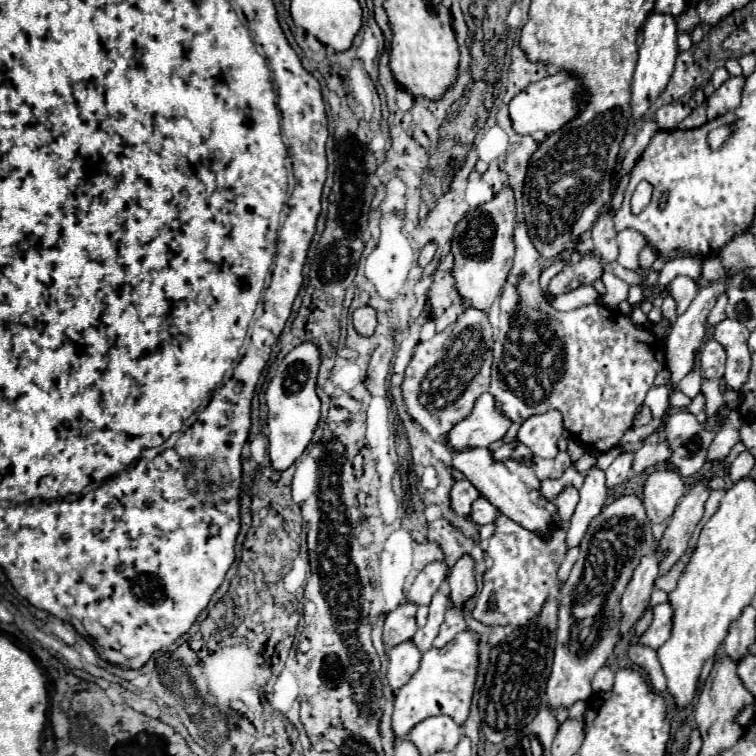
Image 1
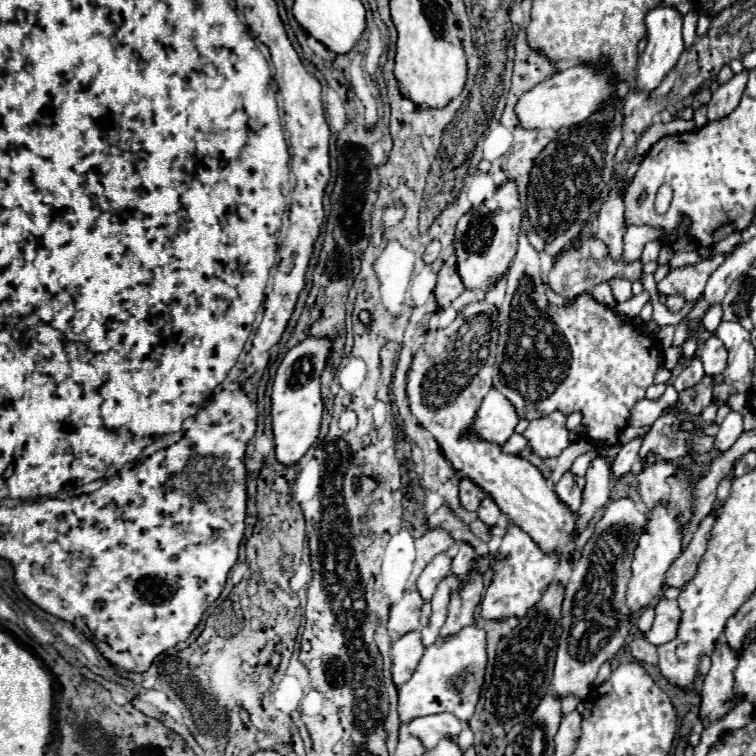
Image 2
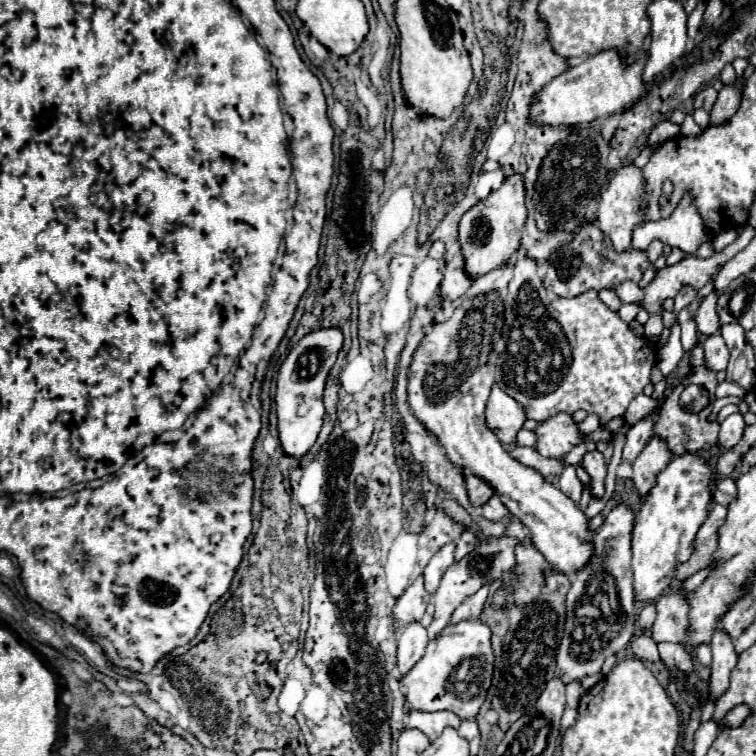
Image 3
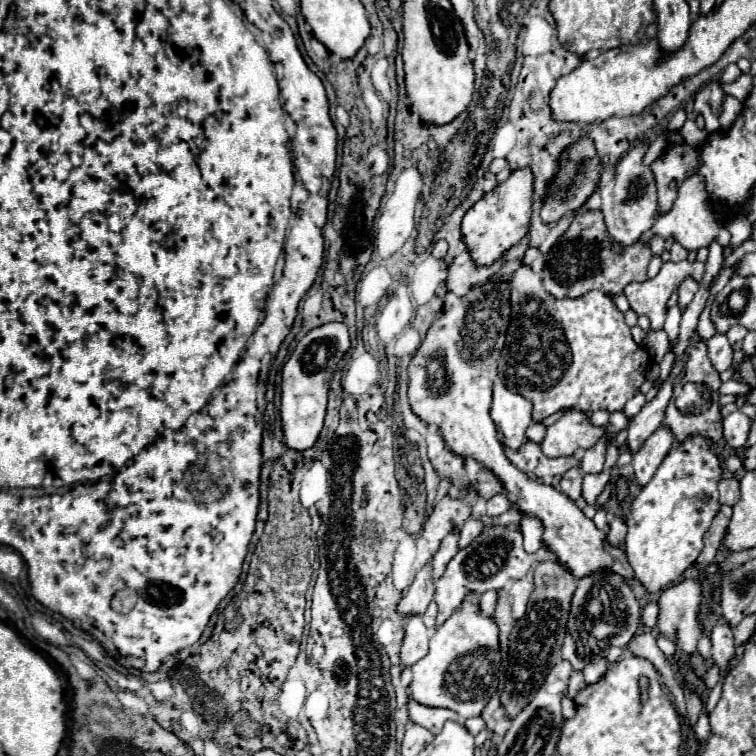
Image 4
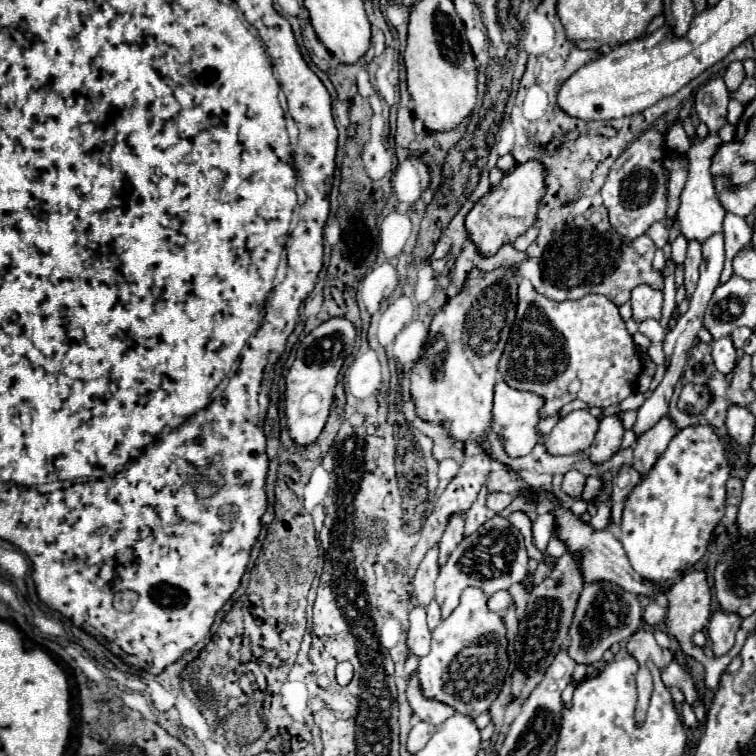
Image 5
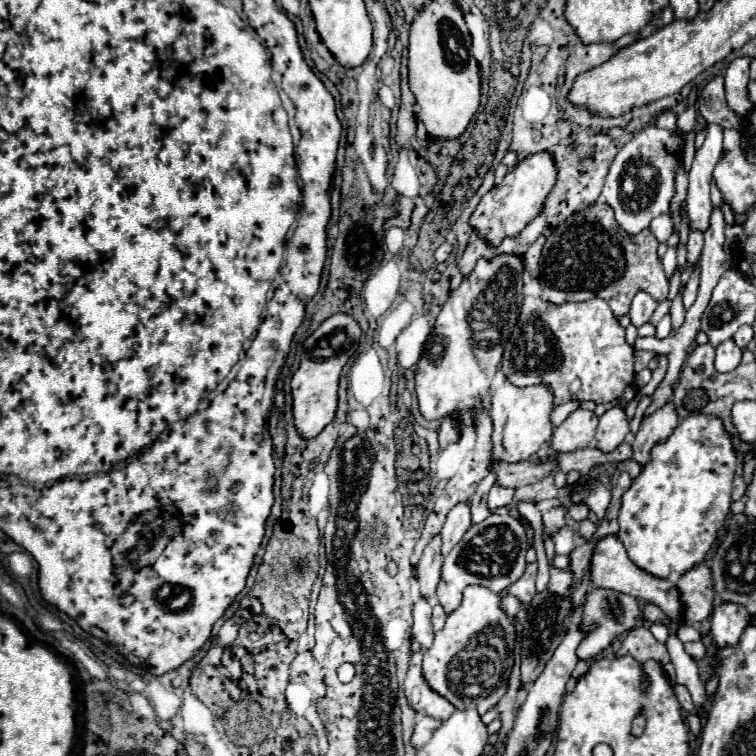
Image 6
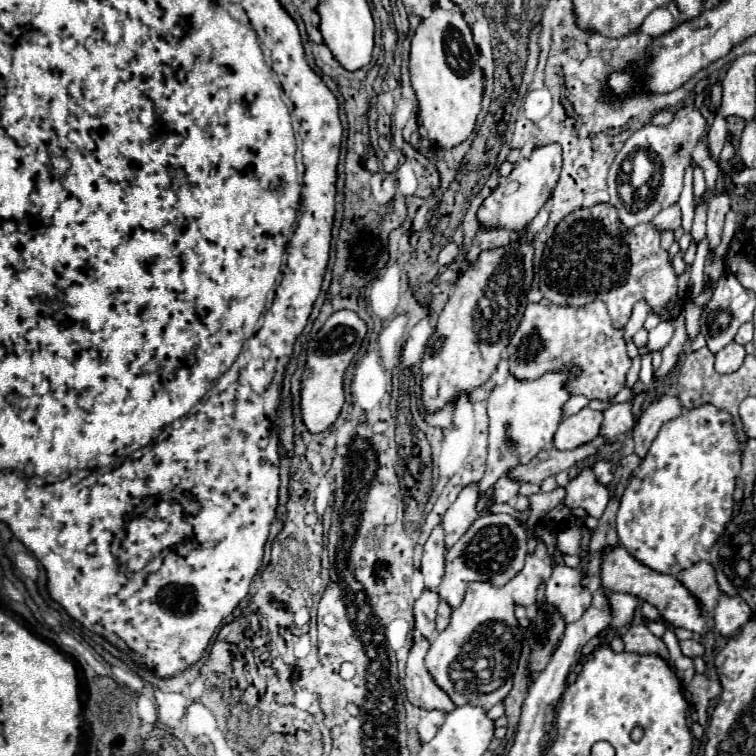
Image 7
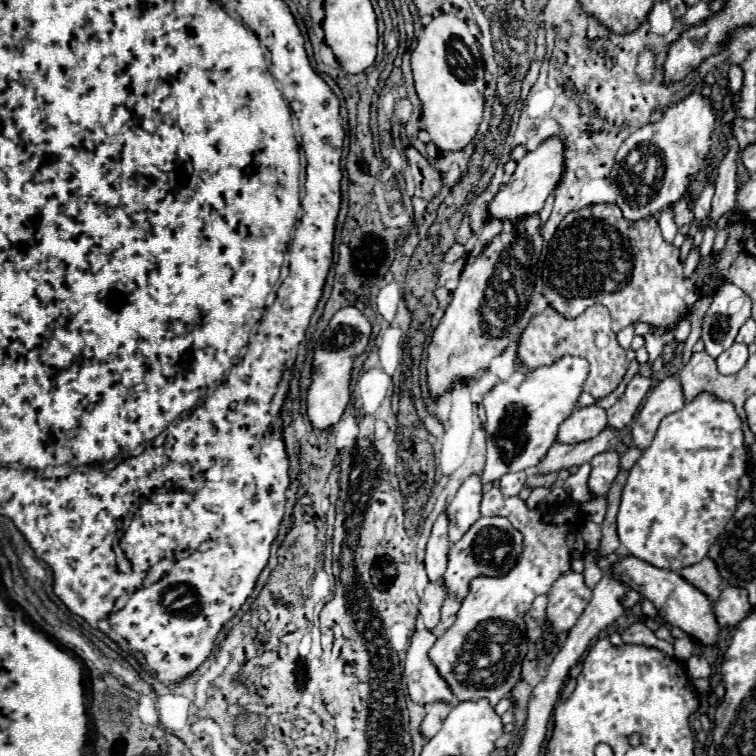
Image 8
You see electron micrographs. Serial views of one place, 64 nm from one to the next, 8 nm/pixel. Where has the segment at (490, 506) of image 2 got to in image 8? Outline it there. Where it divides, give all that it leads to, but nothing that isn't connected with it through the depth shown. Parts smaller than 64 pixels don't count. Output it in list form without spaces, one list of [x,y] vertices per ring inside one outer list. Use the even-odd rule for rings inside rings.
[[[526,472],[504,474],[498,482],[498,488],[504,496],[518,496],[518,492],[524,488],[524,482],[526,482]]]

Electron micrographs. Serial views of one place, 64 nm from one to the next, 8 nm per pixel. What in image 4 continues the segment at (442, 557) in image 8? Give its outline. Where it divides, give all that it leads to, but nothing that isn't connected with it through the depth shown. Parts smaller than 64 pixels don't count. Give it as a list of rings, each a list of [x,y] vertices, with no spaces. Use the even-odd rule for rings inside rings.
[[[428,564],[416,574],[412,586],[402,594],[398,612],[402,616],[424,614],[428,604],[432,602],[432,596],[434,596],[434,582],[432,582],[432,572],[430,572],[430,564]]]

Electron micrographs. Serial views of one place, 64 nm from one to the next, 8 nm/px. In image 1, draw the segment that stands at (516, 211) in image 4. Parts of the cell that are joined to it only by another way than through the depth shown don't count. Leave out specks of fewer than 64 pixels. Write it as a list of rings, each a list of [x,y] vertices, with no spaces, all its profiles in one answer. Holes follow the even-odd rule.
[[[504,188],[490,202],[468,212],[456,226],[452,240],[452,254],[454,254],[452,276],[454,276],[454,288],[464,304],[488,312],[492,302],[502,294],[514,258],[514,244],[512,244],[514,226],[516,226],[516,206],[510,188]]]

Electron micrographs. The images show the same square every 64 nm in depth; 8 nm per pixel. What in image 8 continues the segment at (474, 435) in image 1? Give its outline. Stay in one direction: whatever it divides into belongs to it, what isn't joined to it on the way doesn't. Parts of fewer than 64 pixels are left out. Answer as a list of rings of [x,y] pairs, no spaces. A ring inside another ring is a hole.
[[[564,356],[556,364],[548,368],[536,368],[532,372],[528,370],[516,370],[508,382],[496,384],[484,398],[486,406],[486,434],[488,434],[488,458],[486,468],[482,472],[482,484],[490,484],[500,480],[500,476],[508,472],[520,472],[526,468],[534,468],[548,452],[548,448],[556,442],[558,426],[576,410],[576,400],[582,394],[582,384],[588,376],[588,362],[580,360],[578,356]]]

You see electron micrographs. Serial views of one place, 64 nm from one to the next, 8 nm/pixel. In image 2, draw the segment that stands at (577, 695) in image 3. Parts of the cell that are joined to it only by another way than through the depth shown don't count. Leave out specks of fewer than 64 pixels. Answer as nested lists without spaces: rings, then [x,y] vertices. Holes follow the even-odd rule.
[[[570,694],[562,699],[562,716],[574,711],[575,709],[578,710],[580,714],[582,714],[582,710],[584,710],[584,706],[582,706],[582,702],[578,697]]]

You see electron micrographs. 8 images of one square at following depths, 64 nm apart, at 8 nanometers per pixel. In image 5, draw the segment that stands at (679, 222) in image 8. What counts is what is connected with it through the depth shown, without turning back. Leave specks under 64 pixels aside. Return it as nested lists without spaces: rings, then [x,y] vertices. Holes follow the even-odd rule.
[[[656,222],[648,230],[648,236],[652,238],[652,242],[654,242],[656,248],[664,248],[666,242],[668,242],[668,228],[664,228],[664,222]]]

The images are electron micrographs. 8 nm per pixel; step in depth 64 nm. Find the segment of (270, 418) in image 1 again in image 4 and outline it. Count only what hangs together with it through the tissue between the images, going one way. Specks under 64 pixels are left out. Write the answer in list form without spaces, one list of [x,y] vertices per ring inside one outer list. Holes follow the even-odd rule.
[[[330,322],[320,328],[310,330],[294,348],[290,360],[282,368],[282,394],[280,394],[280,418],[284,444],[292,450],[304,452],[312,448],[324,426],[326,398],[330,390],[330,380],[334,376],[336,364],[350,348],[350,336],[346,324]]]

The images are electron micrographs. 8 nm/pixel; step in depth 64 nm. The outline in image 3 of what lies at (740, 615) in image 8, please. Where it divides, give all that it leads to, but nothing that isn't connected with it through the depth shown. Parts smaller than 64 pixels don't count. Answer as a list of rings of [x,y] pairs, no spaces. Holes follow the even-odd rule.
[[[724,630],[716,632],[710,648],[712,648],[712,668],[710,668],[712,674],[708,682],[708,700],[716,702],[728,690],[730,672],[738,662],[738,654],[734,650],[730,636]]]

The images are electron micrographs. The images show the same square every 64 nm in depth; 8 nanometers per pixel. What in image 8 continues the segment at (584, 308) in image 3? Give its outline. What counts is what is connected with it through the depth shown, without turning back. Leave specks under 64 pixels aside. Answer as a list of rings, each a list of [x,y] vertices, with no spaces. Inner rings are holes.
[[[602,304],[586,308],[578,318],[566,318],[548,306],[544,312],[530,318],[528,326],[518,338],[516,356],[522,368],[536,370],[538,366],[550,366],[566,354],[588,360],[590,372],[582,388],[594,398],[604,398],[610,392],[614,392],[628,370],[626,350],[618,344],[616,332],[610,328],[610,312]]]

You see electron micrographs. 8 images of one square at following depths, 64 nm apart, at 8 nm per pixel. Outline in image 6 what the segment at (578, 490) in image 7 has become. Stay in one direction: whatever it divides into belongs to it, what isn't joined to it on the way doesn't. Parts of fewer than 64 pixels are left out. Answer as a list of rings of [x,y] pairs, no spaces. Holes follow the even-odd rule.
[[[592,482],[588,488],[578,484],[574,488],[574,492],[572,492],[572,500],[588,504],[588,508],[598,516],[596,526],[600,526],[600,522],[602,522],[602,518],[606,514],[606,508],[610,504],[610,490],[602,482]]]

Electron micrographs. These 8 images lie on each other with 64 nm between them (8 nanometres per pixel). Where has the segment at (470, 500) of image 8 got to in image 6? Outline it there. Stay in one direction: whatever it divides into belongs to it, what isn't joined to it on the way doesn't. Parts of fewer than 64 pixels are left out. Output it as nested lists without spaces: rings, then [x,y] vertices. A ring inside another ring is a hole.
[[[458,504],[448,512],[446,524],[442,528],[442,556],[448,556],[448,552],[462,540],[466,530],[470,528],[470,506]]]

